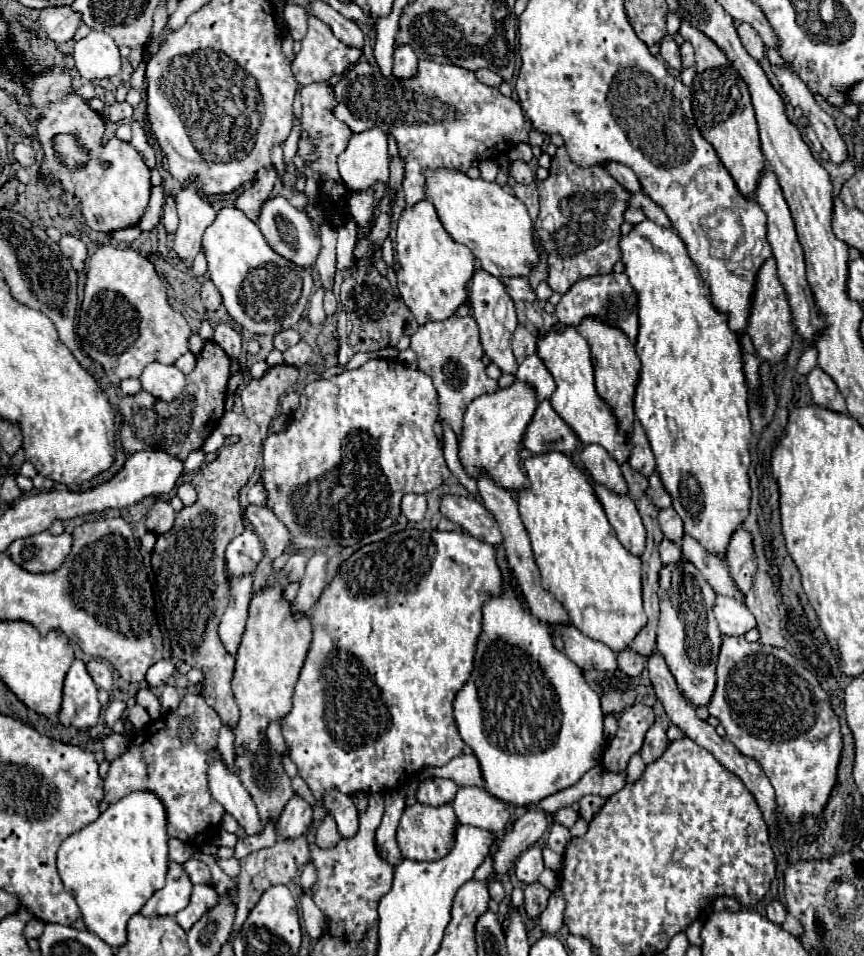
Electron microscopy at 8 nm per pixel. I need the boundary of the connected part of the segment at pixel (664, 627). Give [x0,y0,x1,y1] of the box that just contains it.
[657,562,721,708]

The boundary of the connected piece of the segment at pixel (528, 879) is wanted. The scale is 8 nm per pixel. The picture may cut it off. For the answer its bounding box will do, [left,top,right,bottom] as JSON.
[515,844,545,884]

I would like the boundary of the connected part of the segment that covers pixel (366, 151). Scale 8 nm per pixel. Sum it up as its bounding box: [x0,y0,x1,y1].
[337,130,389,190]

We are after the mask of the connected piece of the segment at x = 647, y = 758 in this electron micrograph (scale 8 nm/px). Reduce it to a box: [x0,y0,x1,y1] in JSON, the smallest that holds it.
[641,722,671,764]

